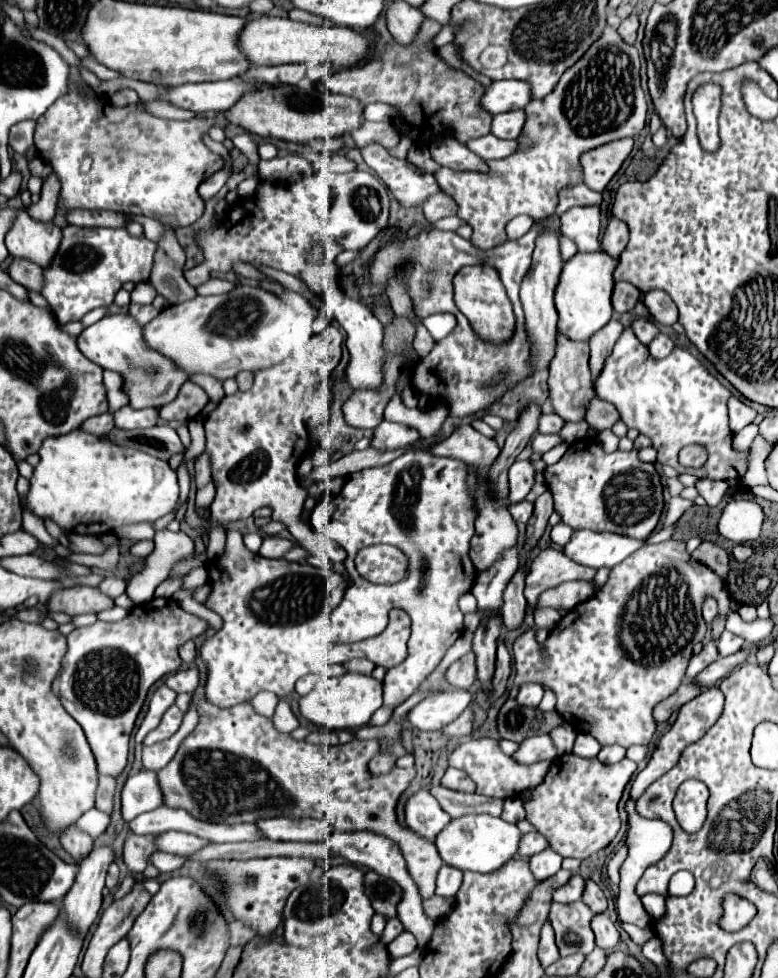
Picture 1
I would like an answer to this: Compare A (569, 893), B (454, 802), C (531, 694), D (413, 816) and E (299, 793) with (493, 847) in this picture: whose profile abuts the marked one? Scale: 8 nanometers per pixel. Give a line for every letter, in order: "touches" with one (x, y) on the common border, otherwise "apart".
A: apart
B: touches (477, 813)
C: apart
D: touches (441, 829)
E: touches (438, 852)

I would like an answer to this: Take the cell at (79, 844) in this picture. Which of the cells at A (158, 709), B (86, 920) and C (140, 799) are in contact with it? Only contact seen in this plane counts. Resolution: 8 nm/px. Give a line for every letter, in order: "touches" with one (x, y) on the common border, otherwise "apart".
A: apart
B: touches (88, 852)
C: apart

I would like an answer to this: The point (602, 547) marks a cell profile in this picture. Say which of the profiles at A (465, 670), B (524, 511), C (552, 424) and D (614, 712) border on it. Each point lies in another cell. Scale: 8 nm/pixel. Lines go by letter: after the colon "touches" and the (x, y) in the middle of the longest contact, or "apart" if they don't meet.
A: apart
B: apart
C: apart
D: touches (628, 556)

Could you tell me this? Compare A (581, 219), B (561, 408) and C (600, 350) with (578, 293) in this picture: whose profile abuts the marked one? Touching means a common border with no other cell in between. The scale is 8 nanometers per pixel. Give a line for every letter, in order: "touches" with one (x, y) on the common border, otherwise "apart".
A: touches (588, 251)
B: touches (571, 339)
C: touches (600, 328)

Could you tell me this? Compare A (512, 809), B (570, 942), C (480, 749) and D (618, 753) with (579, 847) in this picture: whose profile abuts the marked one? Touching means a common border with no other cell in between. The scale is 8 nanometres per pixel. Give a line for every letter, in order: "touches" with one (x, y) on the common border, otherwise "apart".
A: touches (524, 810)
B: apart
C: touches (545, 775)
D: touches (608, 764)

